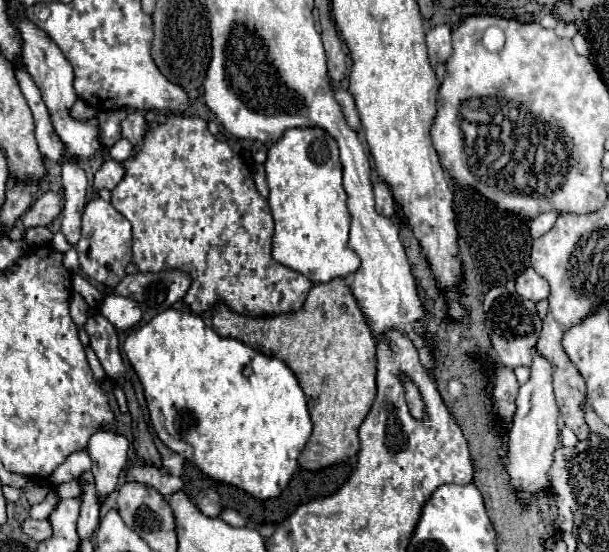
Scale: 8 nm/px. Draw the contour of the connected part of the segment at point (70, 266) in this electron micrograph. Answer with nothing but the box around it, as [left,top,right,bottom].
[63,247,80,274]

